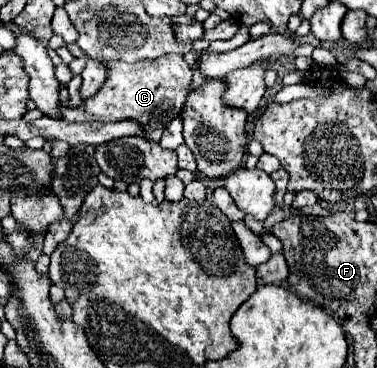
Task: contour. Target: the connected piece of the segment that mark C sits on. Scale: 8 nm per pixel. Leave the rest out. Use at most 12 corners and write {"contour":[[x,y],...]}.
{"contour":[[182,56],[108,64],[68,122],[134,120],[158,144],[192,84]]}

